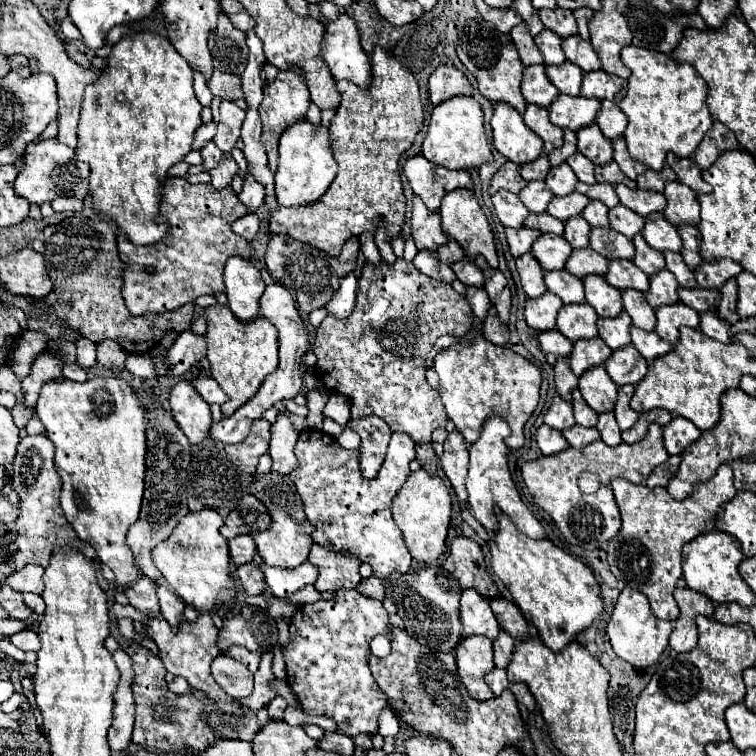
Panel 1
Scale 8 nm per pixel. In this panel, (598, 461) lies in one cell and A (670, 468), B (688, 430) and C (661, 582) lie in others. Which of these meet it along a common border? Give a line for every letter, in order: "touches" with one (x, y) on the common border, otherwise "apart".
A: touches (657, 466)
B: touches (663, 442)
C: touches (617, 504)

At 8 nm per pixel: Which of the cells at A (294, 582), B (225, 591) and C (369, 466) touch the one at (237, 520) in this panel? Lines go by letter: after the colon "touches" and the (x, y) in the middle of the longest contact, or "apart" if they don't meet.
A: apart
B: touches (220, 531)
C: apart

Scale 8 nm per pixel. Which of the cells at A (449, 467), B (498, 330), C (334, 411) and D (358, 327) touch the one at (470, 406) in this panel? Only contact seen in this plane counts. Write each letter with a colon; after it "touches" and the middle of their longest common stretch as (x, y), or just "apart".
A: touches (461, 437)
B: touches (491, 342)
C: apart
D: touches (442, 403)

